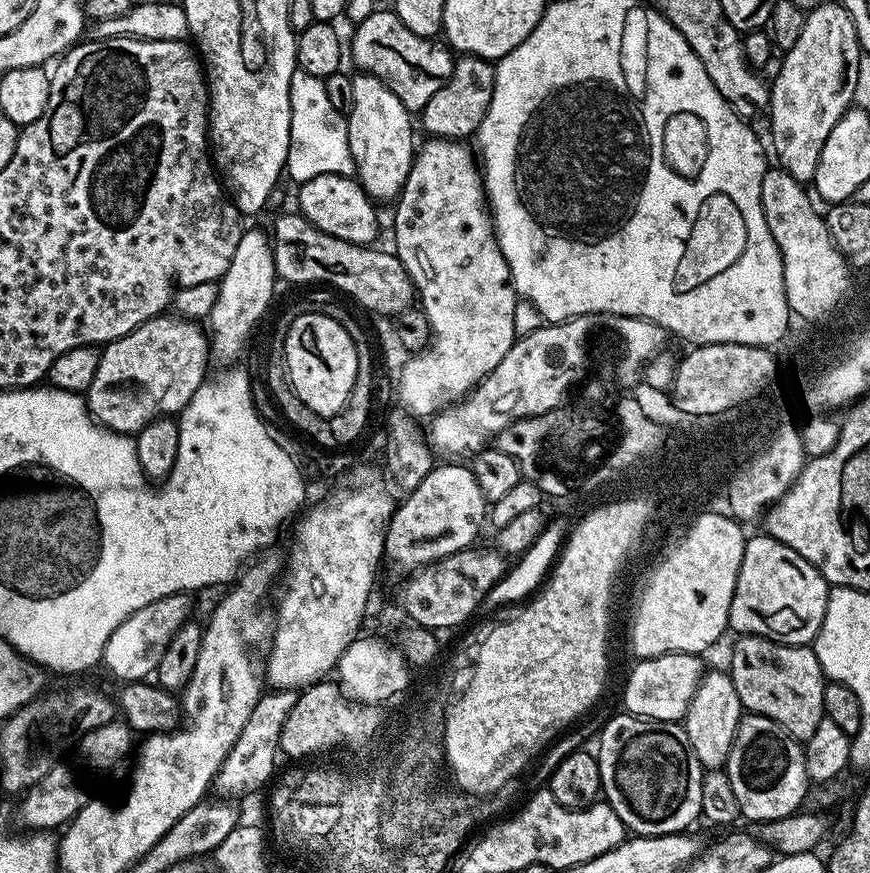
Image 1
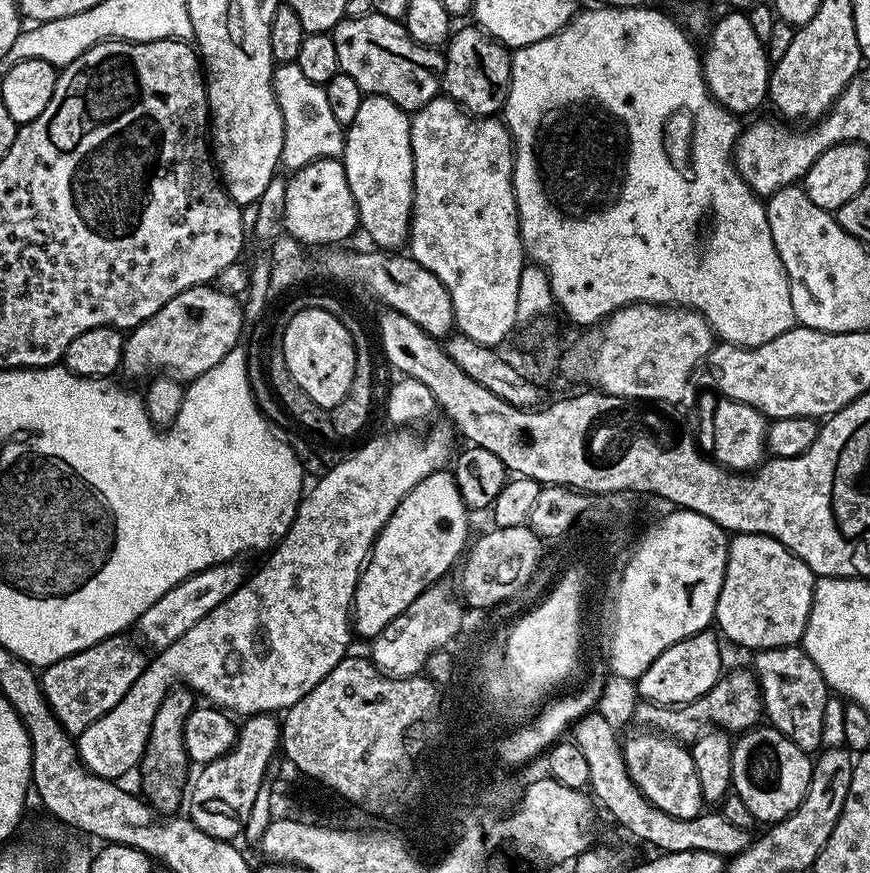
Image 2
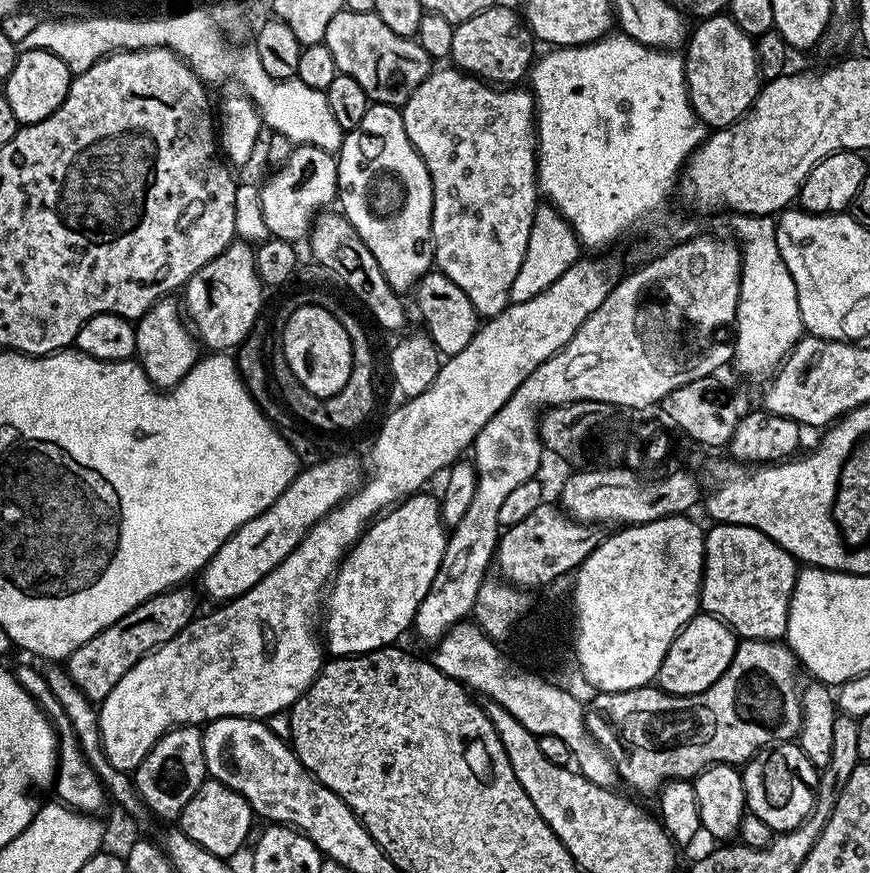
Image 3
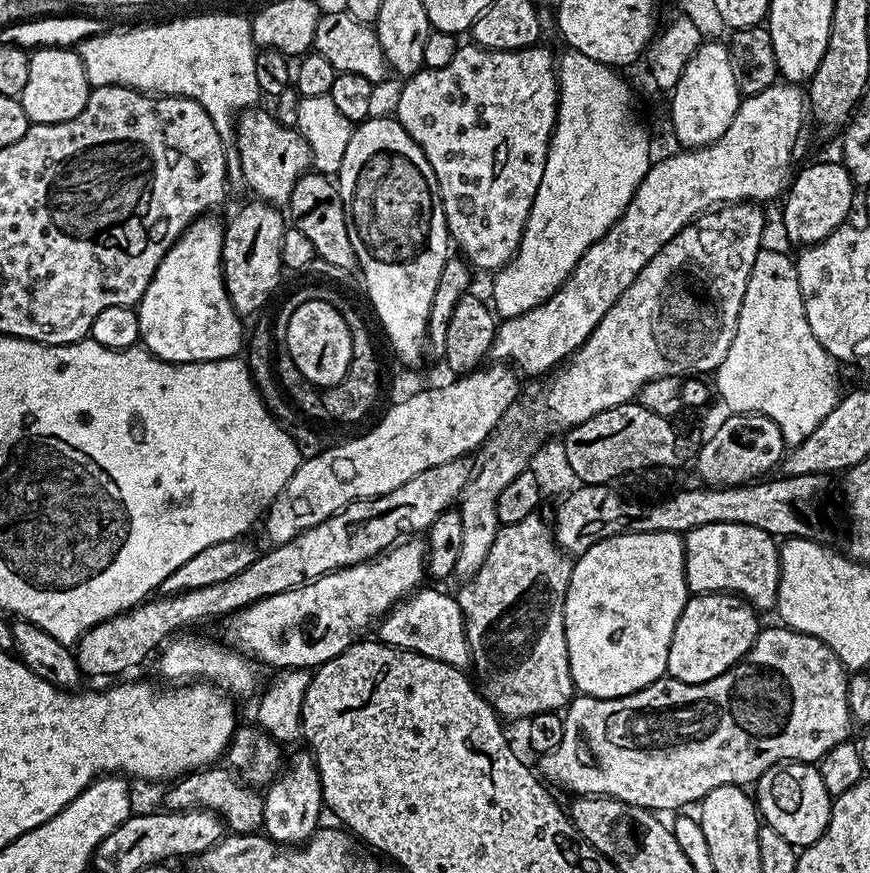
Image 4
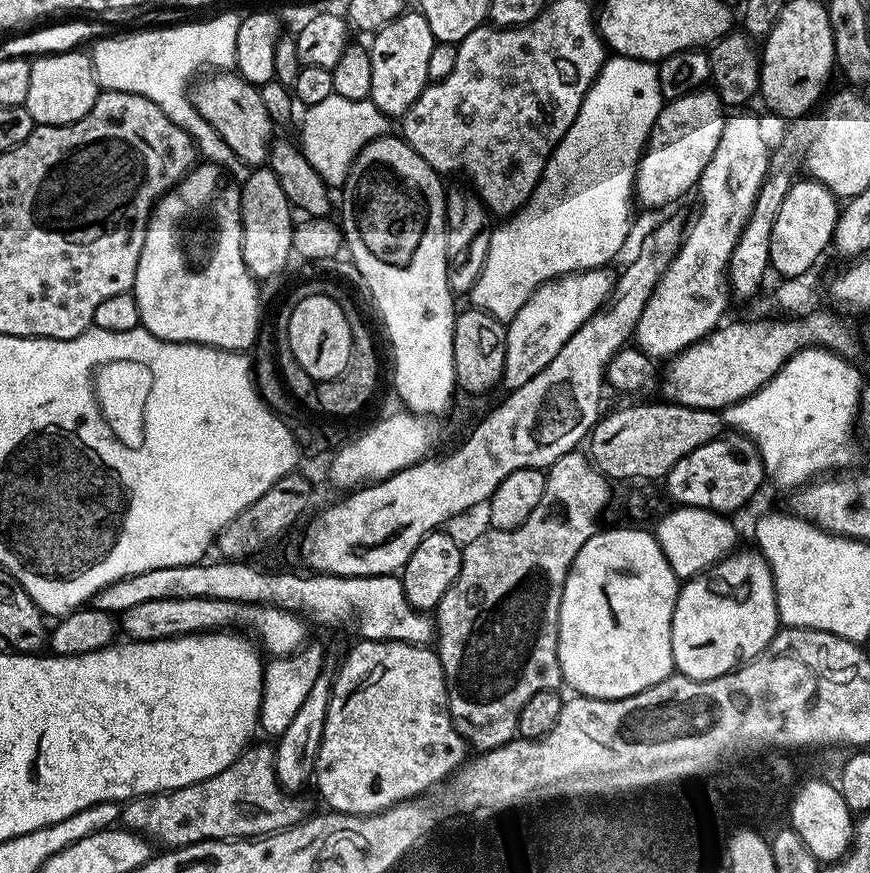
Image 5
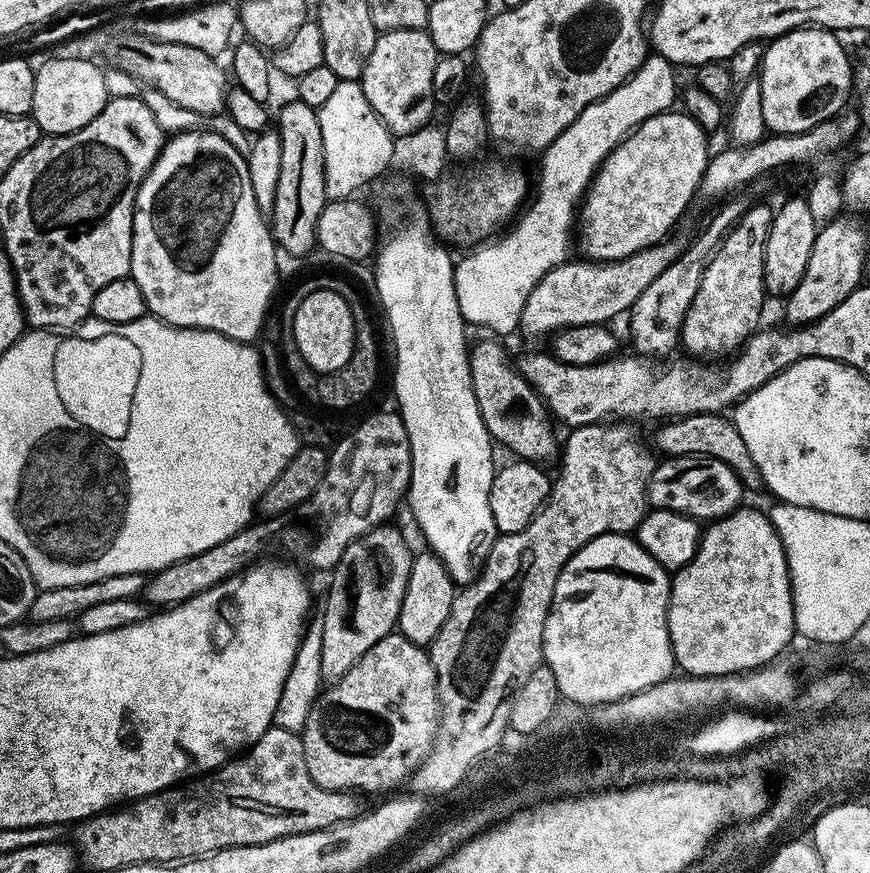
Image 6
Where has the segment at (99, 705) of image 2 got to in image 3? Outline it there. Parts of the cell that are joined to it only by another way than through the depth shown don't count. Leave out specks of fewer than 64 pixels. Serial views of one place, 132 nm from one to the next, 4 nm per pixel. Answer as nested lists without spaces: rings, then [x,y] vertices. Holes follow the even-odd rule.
[[[177,586],[162,590],[157,596],[142,602],[130,614],[118,618],[109,628],[103,628],[90,642],[82,642],[66,661],[69,678],[86,694],[86,698],[99,702],[118,686],[122,674],[130,670],[143,656],[148,656],[155,648],[162,647],[170,638],[174,638],[197,615],[196,592],[189,586]]]

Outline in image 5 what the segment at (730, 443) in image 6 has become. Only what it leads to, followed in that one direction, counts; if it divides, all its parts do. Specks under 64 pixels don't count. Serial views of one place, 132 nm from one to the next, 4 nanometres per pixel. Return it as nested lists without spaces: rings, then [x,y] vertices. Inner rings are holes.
[[[628,402],[625,408],[616,408],[612,413],[601,415],[592,428],[586,440],[586,452],[596,469],[609,481],[632,480],[637,476],[637,481],[652,482],[667,477],[671,468],[676,465],[686,454],[698,450],[711,440],[717,440],[725,431],[726,425],[719,411],[711,408],[691,408],[671,402],[659,402],[660,404],[636,404],[640,402]]]

